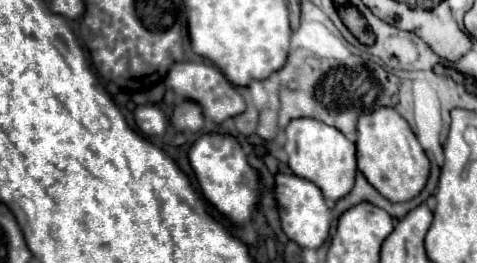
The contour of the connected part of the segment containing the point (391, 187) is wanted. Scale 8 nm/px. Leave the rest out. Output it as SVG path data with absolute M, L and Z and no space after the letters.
M378 108L358 118L358 170L388 200L406 202L416 198L430 176L430 160L410 124L394 108Z

